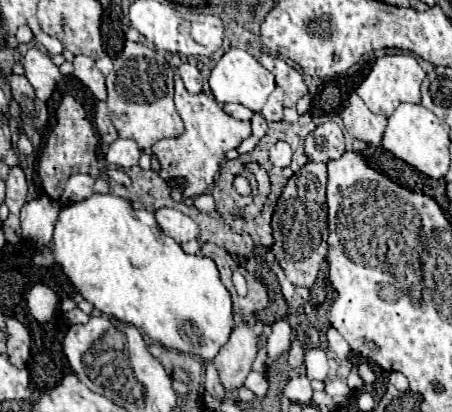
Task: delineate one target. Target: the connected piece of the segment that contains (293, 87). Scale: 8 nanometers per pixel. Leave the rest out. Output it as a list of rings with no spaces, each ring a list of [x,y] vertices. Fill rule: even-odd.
[[[262,54],[260,64],[274,74],[276,84],[286,92],[284,106],[296,106],[296,102],[298,102],[304,94],[308,94],[308,86],[306,86],[306,82],[304,82],[302,74],[300,74],[294,66],[286,64],[282,58],[272,56],[272,54]]]

